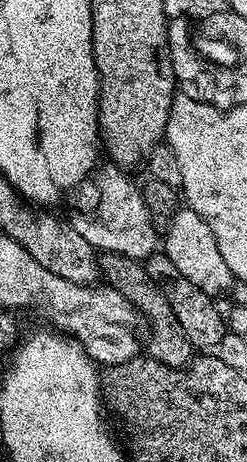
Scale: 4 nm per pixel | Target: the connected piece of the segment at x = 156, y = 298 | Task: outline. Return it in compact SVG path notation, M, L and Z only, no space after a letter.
M113 252L103 253L99 257L99 261L103 279L105 281L108 279L107 287L120 291L137 308L141 317L146 321L147 327L148 324L152 327L152 337L146 340L147 355L171 368L187 368L194 359L194 349L190 338L186 338L177 316L174 315L174 309L170 307L170 302L166 302L166 294L162 294L160 287L154 282L154 278L150 278L150 274L146 274L143 263Z

